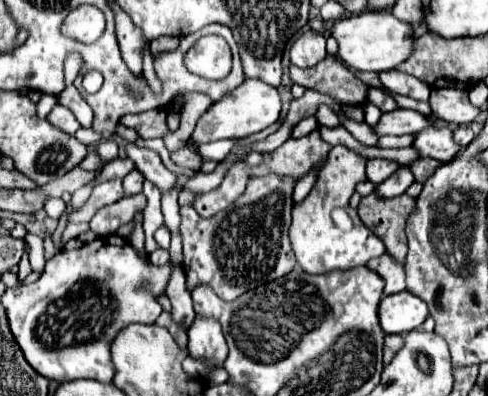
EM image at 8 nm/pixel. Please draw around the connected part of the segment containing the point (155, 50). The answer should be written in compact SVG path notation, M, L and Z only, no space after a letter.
M157 38L151 41L151 54L153 54L153 58L157 58L157 56L161 56L163 52L171 52L174 51L179 45L179 39L175 38Z

